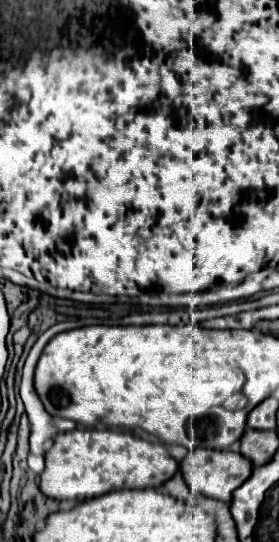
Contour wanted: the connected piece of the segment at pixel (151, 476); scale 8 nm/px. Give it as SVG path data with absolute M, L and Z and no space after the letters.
M76 428L56 434L54 446L46 452L40 490L48 498L84 502L122 488L158 488L168 482L176 470L178 462L164 444L152 444L129 431Z

